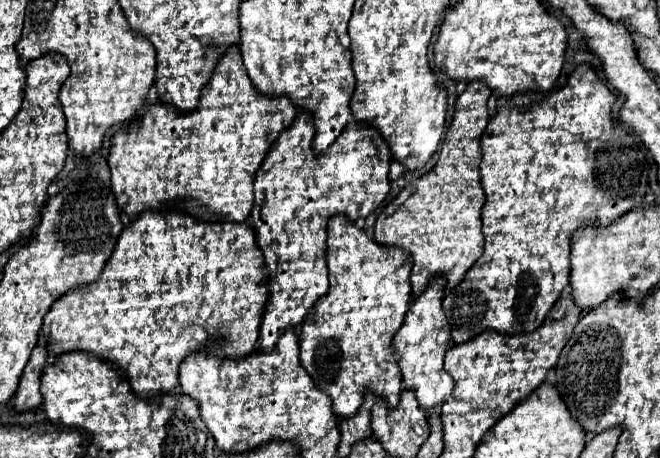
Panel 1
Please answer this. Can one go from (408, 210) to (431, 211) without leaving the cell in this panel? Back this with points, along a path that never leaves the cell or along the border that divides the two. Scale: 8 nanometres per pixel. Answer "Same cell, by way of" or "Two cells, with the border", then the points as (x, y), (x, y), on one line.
Same cell, by way of (422, 206)

